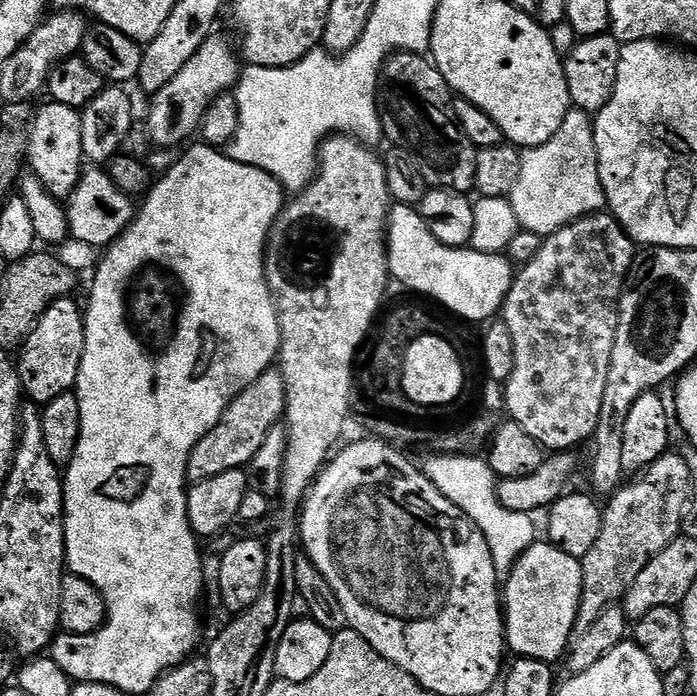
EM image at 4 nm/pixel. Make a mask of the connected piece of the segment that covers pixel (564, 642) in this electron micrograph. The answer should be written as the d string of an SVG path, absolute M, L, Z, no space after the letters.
M550 542L531 544L502 584L504 635L517 657L556 662L569 651L582 598L582 563Z

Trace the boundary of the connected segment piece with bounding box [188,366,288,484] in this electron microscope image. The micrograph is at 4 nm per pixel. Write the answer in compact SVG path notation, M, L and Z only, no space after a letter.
M273 366L263 372L218 418L214 427L200 439L198 446L188 459L188 479L192 484L202 482L206 478L214 478L214 474L226 474L226 470L247 469L251 465L254 454L266 442L266 434L277 427L285 419L288 410L288 395L284 385L284 374L279 367Z

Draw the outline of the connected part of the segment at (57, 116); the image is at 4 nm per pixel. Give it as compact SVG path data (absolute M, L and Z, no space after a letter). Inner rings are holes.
M47 102L35 111L28 136L26 162L31 171L45 184L48 192L64 202L72 195L80 182L80 175L86 167L86 157L82 144L81 109L65 104Z

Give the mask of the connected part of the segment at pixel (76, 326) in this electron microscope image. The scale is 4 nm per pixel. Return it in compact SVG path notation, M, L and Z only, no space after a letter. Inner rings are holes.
M65 298L55 300L36 321L36 328L24 340L23 348L18 352L18 371L20 373L20 387L23 395L28 396L33 405L43 406L54 402L54 398L62 398L62 394L73 391L78 378L78 370L82 366L82 354L86 346L86 330L84 329L85 309L75 304L75 299Z

